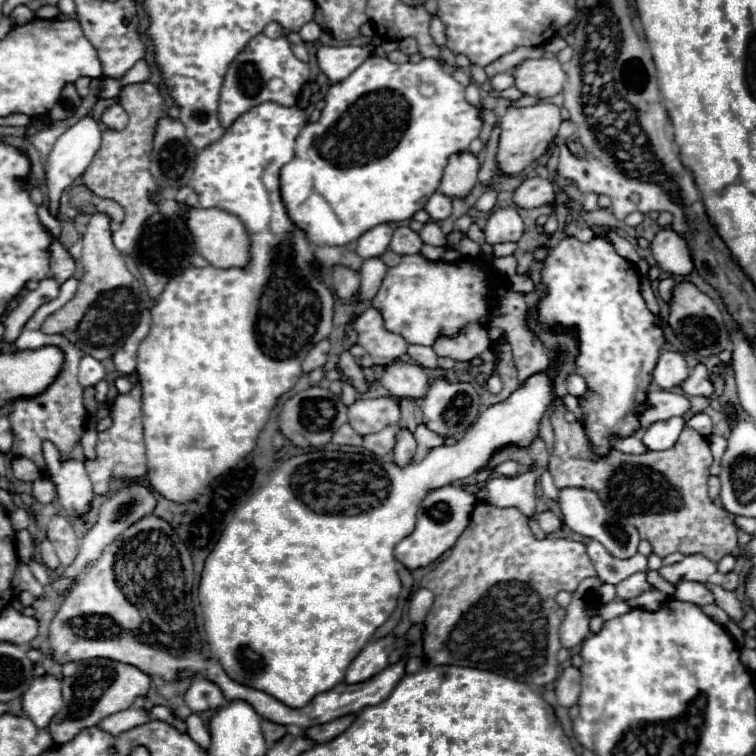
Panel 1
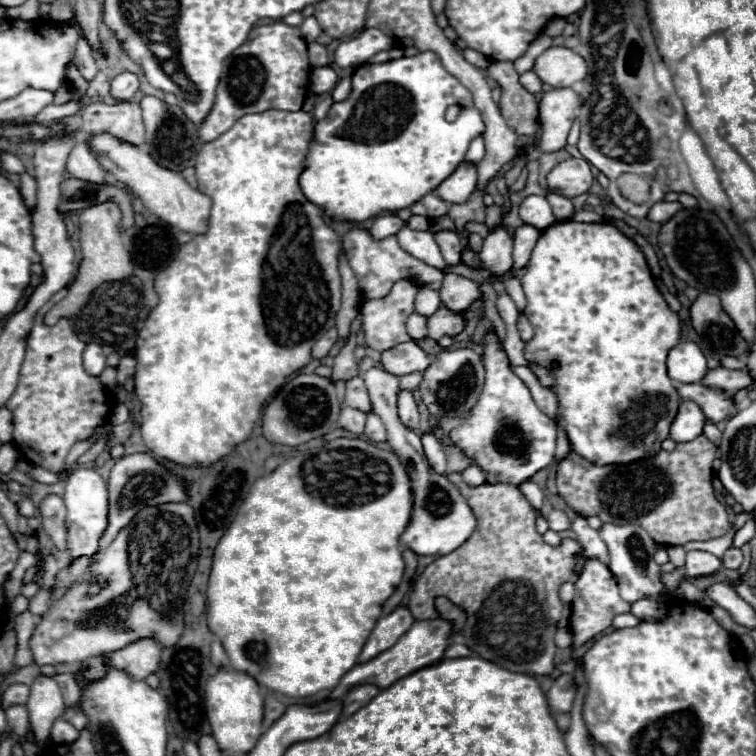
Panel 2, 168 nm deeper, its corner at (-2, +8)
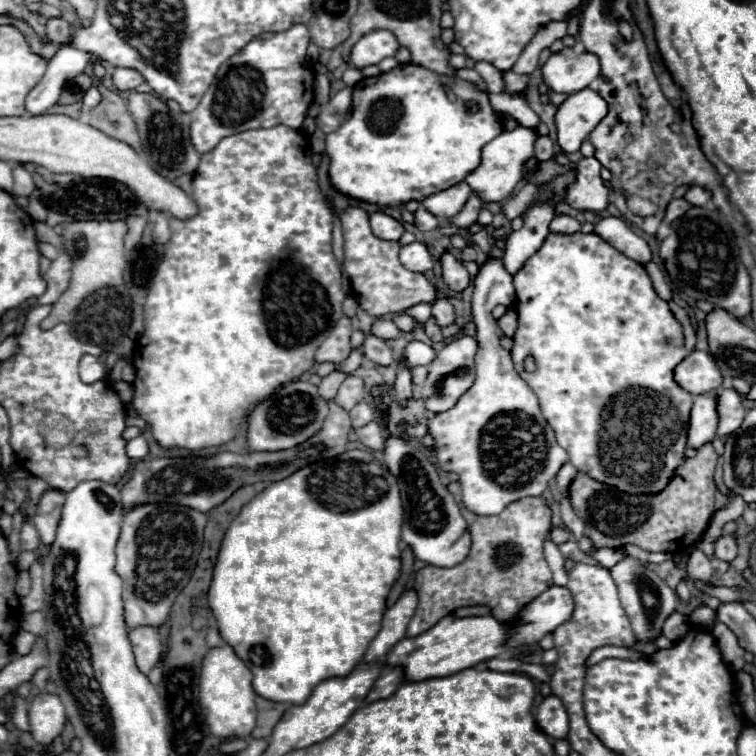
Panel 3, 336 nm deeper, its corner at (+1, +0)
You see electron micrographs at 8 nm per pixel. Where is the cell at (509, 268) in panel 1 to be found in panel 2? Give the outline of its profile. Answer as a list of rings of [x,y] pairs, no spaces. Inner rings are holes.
[[[523,224],[515,230],[513,234],[513,262],[515,262],[513,268],[515,270],[521,270],[529,262],[531,250],[535,248],[539,236],[541,236],[541,230],[531,224]]]

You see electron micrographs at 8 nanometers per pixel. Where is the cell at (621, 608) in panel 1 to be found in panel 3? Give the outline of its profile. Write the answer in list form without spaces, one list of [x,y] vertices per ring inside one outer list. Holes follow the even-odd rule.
[[[674,612],[666,618],[664,626],[662,626],[662,634],[670,640],[670,642],[676,642],[680,640],[690,628],[690,622],[688,622],[688,616],[680,614],[680,612]]]

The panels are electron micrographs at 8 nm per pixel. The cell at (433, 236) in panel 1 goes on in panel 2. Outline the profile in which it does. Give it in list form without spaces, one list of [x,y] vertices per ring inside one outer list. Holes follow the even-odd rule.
[[[449,230],[435,232],[435,242],[441,248],[441,254],[443,254],[443,258],[445,258],[445,262],[449,266],[461,264],[461,250],[463,250],[463,246],[461,246],[461,240],[459,240],[457,232],[449,232]]]

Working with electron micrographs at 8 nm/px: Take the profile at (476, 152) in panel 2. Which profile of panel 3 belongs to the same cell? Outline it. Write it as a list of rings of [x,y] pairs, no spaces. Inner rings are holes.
[[[518,126],[512,132],[502,132],[500,136],[496,136],[492,142],[488,142],[482,148],[480,166],[466,176],[468,186],[474,192],[478,192],[482,196],[482,200],[486,200],[486,202],[500,202],[500,200],[508,198],[508,194],[518,184],[518,180],[524,176],[528,160],[534,158],[534,140],[536,140],[536,134],[524,126]]]

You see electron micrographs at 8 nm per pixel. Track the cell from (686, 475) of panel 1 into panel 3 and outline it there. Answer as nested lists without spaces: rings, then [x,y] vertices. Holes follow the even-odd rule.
[[[712,444],[698,448],[694,458],[686,458],[674,472],[672,480],[658,494],[626,494],[614,486],[602,484],[584,472],[578,472],[568,486],[570,504],[574,512],[584,520],[586,534],[596,546],[620,548],[624,544],[640,546],[648,552],[682,554],[688,552],[706,532],[710,518],[716,512],[714,494],[716,484],[712,480],[718,454]]]

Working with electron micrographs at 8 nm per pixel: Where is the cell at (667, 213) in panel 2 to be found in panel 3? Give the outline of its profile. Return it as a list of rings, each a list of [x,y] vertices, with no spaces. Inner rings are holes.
[[[680,198],[680,200],[672,200],[670,204],[668,204],[668,208],[666,208],[666,214],[664,214],[664,224],[672,224],[676,218],[680,218],[686,210],[690,208],[690,204],[684,200],[684,198]]]

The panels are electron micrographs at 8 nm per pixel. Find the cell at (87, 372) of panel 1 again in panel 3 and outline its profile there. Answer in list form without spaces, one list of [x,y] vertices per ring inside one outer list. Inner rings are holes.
[[[84,354],[82,360],[80,360],[80,378],[82,378],[82,382],[92,384],[92,382],[98,382],[98,380],[104,380],[104,376],[106,376],[106,368],[104,368],[102,360],[96,358],[96,356]]]

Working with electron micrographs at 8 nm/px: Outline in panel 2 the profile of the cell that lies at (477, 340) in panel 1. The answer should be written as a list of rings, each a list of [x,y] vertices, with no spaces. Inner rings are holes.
[[[439,306],[439,310],[427,318],[427,332],[429,332],[429,338],[433,340],[439,340],[445,334],[455,336],[463,330],[463,326],[465,326],[463,314],[449,312],[445,306]]]

